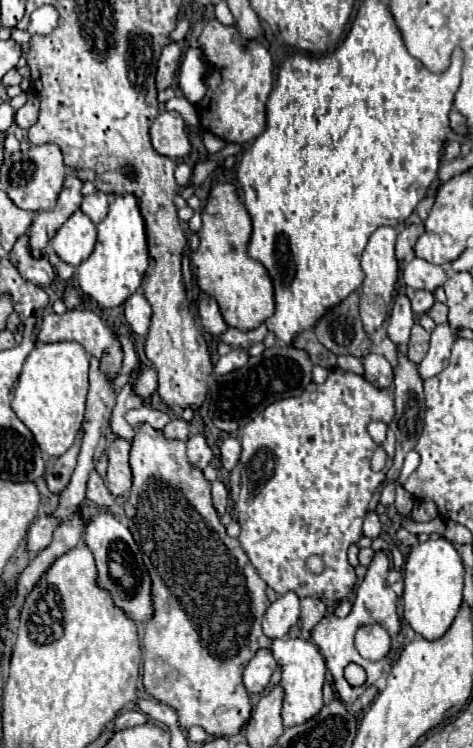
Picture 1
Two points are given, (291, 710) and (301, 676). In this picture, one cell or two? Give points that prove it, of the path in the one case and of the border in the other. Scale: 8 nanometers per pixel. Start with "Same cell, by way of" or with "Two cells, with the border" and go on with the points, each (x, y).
Same cell, by way of (293, 709)

